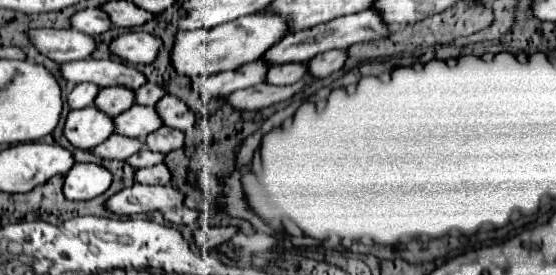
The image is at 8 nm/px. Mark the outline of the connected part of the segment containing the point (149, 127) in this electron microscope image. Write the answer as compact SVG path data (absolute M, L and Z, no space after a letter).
M133 106L129 112L115 116L117 134L131 136L131 138L145 138L147 134L155 132L163 126L159 112L153 106Z

